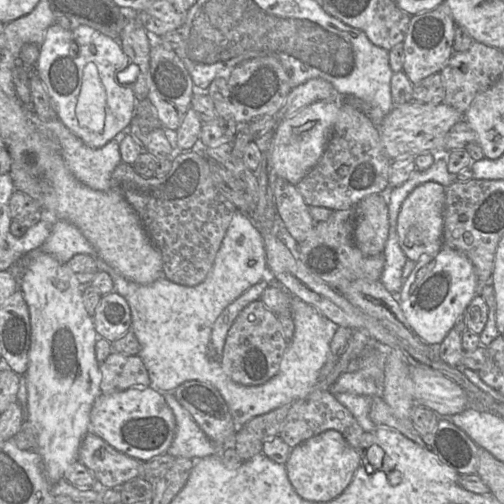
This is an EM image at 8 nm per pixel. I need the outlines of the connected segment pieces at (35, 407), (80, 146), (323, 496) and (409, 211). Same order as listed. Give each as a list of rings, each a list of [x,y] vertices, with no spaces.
[[[40,248],[33,250],[24,255],[17,263],[21,269],[19,276],[19,290],[22,292],[24,300],[28,306],[31,326],[31,341],[29,349],[29,365],[25,373],[27,398],[28,398],[28,413],[29,420],[33,424],[38,434],[39,451],[38,454],[42,457],[46,473],[51,481],[58,481],[64,478],[66,469],[75,461],[78,460],[79,448],[85,435],[90,432],[90,413],[96,398],[101,392],[101,372],[100,364],[97,362],[95,355],[95,343],[97,333],[94,328],[93,318],[85,310],[82,299],[82,286],[78,282],[73,272],[66,266],[65,263],[59,262],[52,255],[42,251]]]
[[[59,119],[45,120],[46,127],[53,133],[60,144],[60,154],[73,176],[87,187],[97,191],[110,189],[110,178],[115,167],[122,162],[119,142],[112,139],[100,148],[87,146],[73,134]]]
[[[327,430],[291,448],[285,463],[288,479],[296,493],[311,502],[329,502],[337,498],[360,465],[359,454],[337,430]]]
[[[426,182],[417,186],[404,200],[397,217],[399,244],[409,260],[418,262],[422,257],[431,256],[443,247],[443,209],[446,188],[437,182]]]

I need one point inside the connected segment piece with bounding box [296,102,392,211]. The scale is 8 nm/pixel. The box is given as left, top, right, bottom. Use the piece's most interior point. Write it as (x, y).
(354, 164)

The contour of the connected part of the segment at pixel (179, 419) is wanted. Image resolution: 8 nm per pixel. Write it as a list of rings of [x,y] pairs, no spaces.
[[[155,389],[163,395],[176,421],[173,441],[166,453],[173,457],[201,459],[218,455],[223,447],[214,444],[198,426],[191,414],[178,402],[172,392]]]

